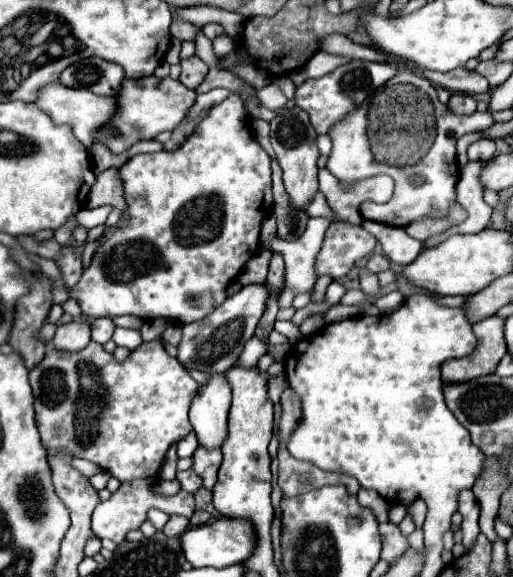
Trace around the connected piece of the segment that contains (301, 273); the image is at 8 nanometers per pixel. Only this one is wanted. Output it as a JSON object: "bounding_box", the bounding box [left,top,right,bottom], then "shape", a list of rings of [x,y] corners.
{"bounding_box":[261,217,327,309],"shape":[[[313,217],[309,219],[307,223],[307,229],[305,233],[297,239],[297,241],[283,241],[277,237],[275,233],[275,219],[265,219],[263,227],[261,227],[261,239],[269,239],[271,241],[271,251],[277,251],[283,255],[285,259],[285,267],[287,267],[287,273],[285,273],[285,289],[281,293],[281,299],[279,299],[279,307],[285,309],[285,307],[291,307],[293,299],[301,293],[307,293],[313,289],[315,281],[317,281],[317,273],[315,273],[315,257],[317,257],[317,251],[321,249],[321,243],[323,243],[323,235],[327,231],[327,219],[321,219],[321,217]]]}

